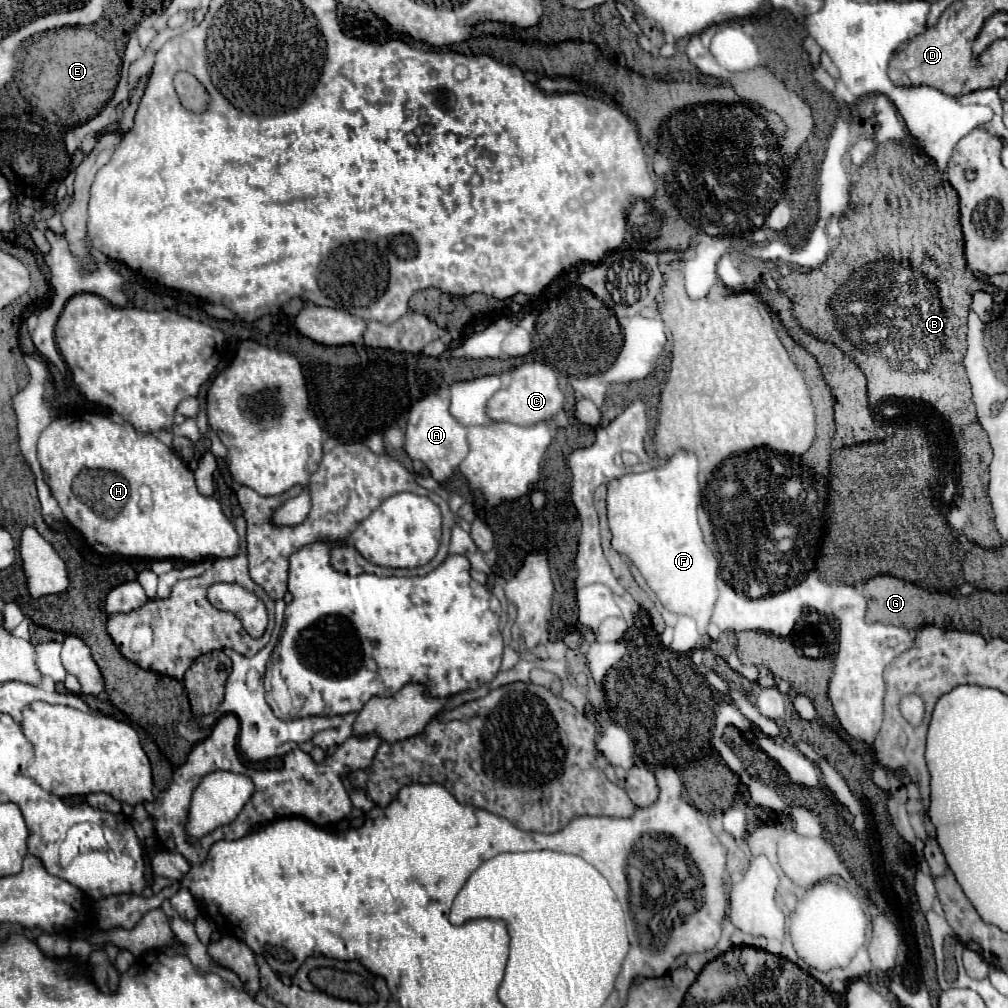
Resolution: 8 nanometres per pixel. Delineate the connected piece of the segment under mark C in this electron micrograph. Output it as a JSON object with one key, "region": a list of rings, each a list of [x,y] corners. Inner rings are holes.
{"region":[[[531,362],[515,368],[511,372],[511,384],[489,400],[489,416],[497,422],[527,422],[527,426],[537,426],[541,422],[551,422],[565,404],[565,394],[559,388],[555,370],[543,362]]]}

